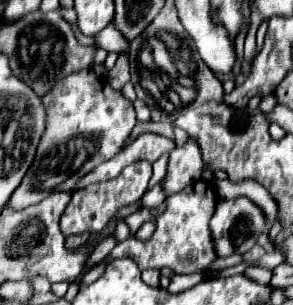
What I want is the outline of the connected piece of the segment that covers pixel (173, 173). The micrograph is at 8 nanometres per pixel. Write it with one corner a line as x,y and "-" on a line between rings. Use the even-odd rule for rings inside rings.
189,139
185,147
181,149
177,147
169,155
167,173
161,183
163,193
165,195
179,193
179,189
185,189
187,185
191,185
191,181
201,179
201,171
203,171
203,161
201,161
199,147
195,145
193,139

